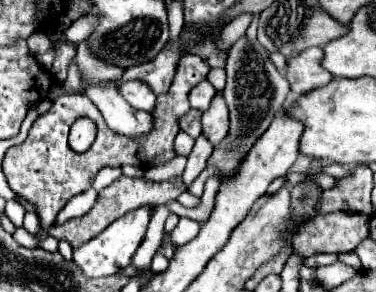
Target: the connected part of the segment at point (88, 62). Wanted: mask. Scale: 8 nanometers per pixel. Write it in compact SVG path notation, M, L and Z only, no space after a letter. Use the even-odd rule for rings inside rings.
M84 42L78 44L78 54L76 54L76 64L78 64L78 72L86 82L98 82L98 80L118 80L122 76L122 68L118 66L108 66L100 60L96 60L90 52L88 46Z

